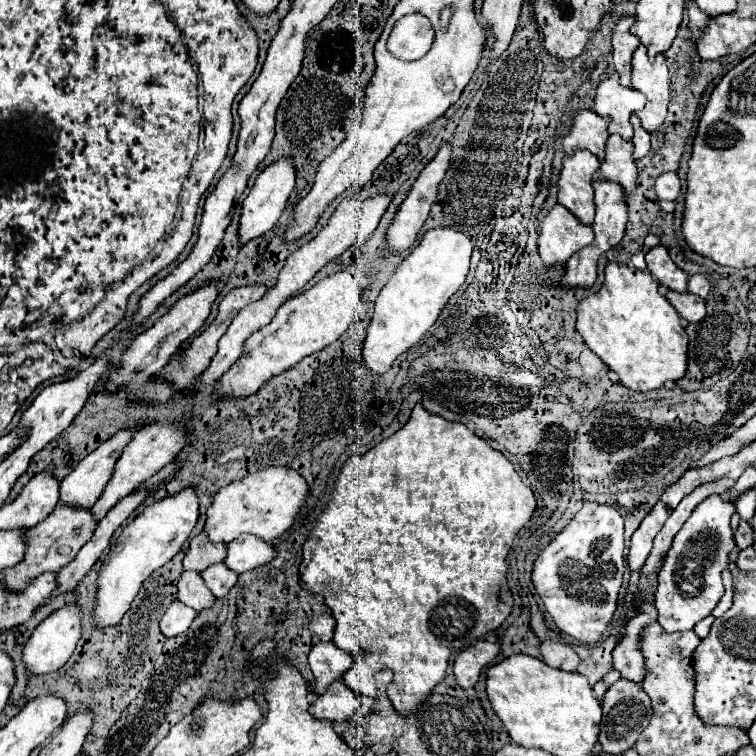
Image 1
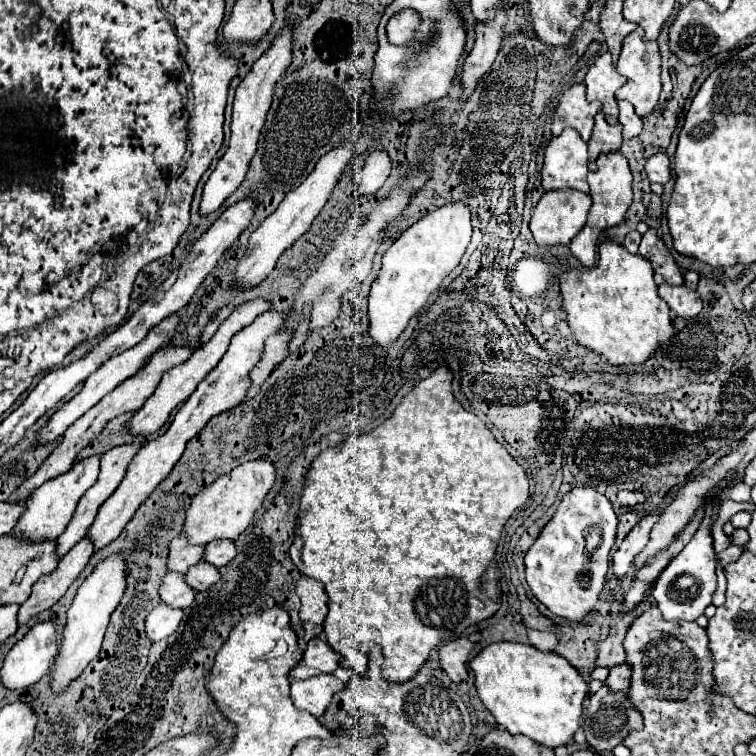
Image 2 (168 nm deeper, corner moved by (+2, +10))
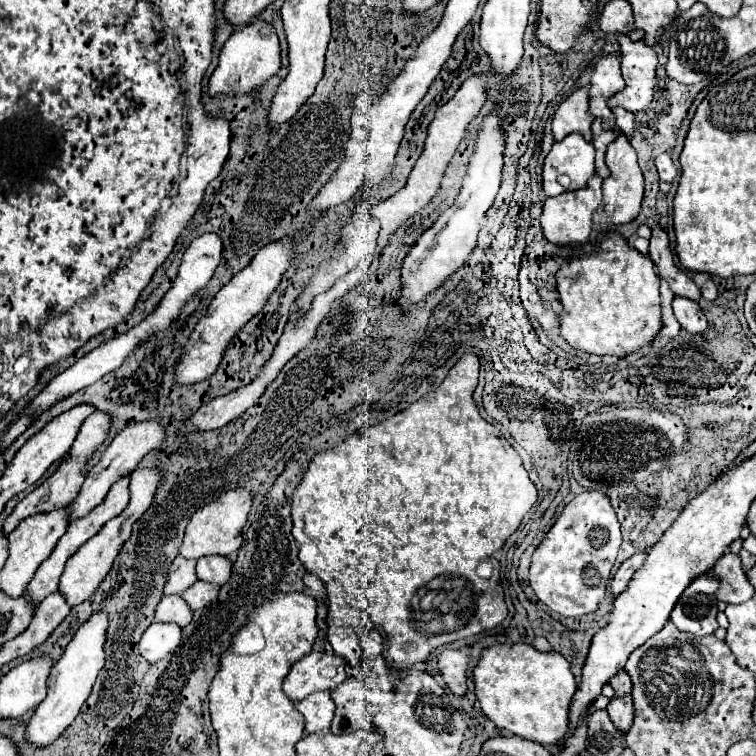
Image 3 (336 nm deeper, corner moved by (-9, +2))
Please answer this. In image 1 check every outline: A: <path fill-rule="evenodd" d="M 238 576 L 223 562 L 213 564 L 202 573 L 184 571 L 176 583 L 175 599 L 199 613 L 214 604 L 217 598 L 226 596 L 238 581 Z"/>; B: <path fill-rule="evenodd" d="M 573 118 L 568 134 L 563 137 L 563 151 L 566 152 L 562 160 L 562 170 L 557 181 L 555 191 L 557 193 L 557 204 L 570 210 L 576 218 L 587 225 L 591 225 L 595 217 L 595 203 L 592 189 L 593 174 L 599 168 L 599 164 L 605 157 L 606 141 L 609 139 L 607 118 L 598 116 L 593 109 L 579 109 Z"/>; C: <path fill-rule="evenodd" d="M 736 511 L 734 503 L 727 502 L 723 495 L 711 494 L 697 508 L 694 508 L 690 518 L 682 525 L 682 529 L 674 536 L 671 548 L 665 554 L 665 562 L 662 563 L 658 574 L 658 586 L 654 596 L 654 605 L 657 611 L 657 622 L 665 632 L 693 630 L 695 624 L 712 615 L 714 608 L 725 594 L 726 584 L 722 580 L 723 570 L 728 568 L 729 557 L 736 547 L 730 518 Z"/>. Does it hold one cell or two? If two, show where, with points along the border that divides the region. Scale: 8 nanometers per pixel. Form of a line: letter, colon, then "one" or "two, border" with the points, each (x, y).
A: two, border (200, 573), (202, 583), (216, 598)
B: two, border (566, 155), (580, 147), (587, 149), (600, 161)
C: one

